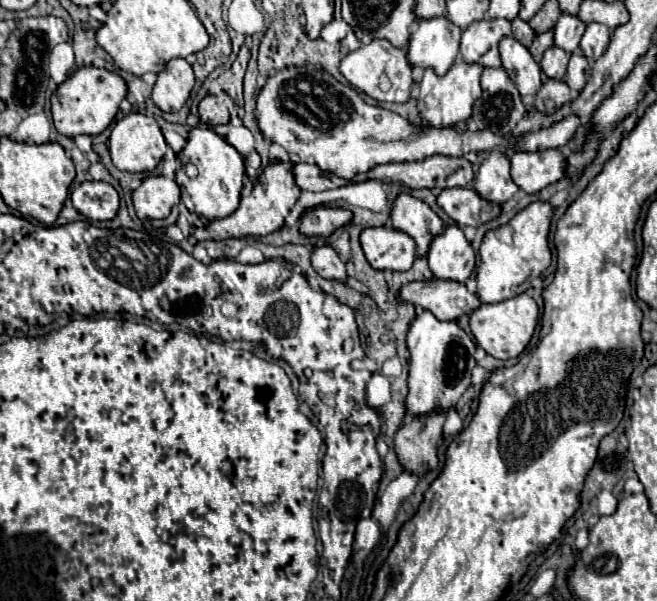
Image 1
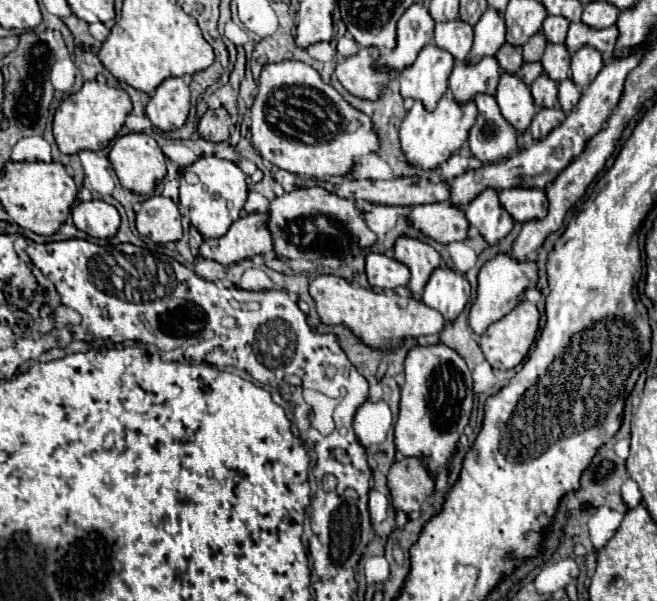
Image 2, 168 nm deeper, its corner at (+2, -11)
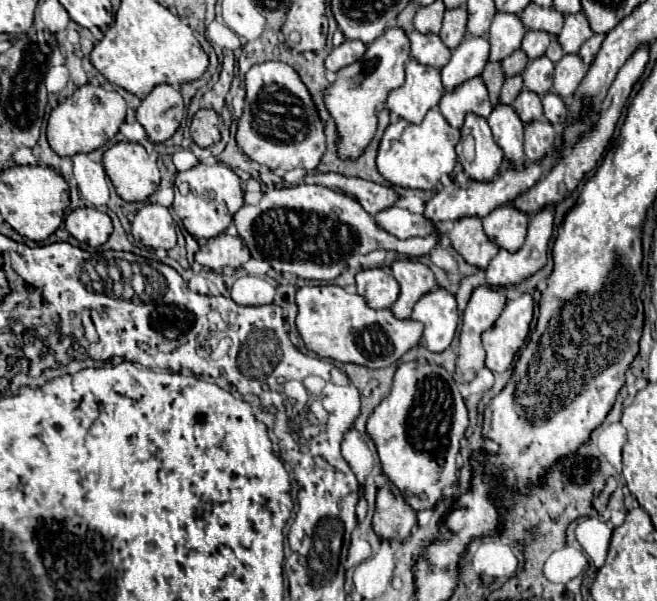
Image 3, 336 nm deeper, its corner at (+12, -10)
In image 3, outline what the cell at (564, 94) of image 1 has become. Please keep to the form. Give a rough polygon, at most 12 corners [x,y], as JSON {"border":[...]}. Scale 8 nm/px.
{"border":[[548,121],[524,127],[524,153],[540,161],[552,151],[556,131]]}

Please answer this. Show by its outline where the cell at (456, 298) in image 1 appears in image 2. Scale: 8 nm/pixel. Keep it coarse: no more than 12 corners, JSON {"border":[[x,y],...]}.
{"border":[[338,276],[310,280],[324,324],[396,350],[440,334],[438,310],[408,294],[372,292]]}

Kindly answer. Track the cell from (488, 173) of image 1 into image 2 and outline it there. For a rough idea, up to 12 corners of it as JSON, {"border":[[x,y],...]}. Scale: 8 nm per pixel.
{"border":[[484,190],[468,204],[466,220],[488,246],[496,246],[514,226],[498,202]]}

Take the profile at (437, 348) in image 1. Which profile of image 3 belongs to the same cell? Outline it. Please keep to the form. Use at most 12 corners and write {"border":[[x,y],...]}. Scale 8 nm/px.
{"border":[[398,365],[366,423],[416,511],[456,485],[468,411],[452,373]]}

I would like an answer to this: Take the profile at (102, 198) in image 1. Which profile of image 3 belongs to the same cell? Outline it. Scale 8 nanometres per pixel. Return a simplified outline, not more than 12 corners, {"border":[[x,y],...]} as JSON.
{"border":[[96,207],[74,209],[66,231],[90,247],[106,243],[112,219]]}

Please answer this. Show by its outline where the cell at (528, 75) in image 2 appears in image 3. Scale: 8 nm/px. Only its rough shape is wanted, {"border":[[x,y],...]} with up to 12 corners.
{"border":[[522,75],[504,81],[500,103],[514,103],[522,91]]}

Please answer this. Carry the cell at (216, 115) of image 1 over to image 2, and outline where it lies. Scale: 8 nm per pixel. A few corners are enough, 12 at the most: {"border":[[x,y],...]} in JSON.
{"border":[[206,110],[198,134],[210,142],[230,138],[230,114]]}

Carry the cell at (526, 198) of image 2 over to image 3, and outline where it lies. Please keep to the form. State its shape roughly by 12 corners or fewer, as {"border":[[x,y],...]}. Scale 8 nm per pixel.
{"border":[[506,203],[482,219],[498,247],[518,251],[526,239],[524,211]]}

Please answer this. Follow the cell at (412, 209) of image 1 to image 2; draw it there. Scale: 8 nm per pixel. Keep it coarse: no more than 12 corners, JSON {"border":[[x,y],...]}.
{"border":[[402,236],[394,258],[412,274],[408,292],[420,300],[428,278],[442,266],[440,254]]}

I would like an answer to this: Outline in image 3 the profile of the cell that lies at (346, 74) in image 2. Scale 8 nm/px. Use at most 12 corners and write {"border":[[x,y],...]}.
{"border":[[346,39],[328,55],[326,69],[340,71],[358,61],[364,43]]}

